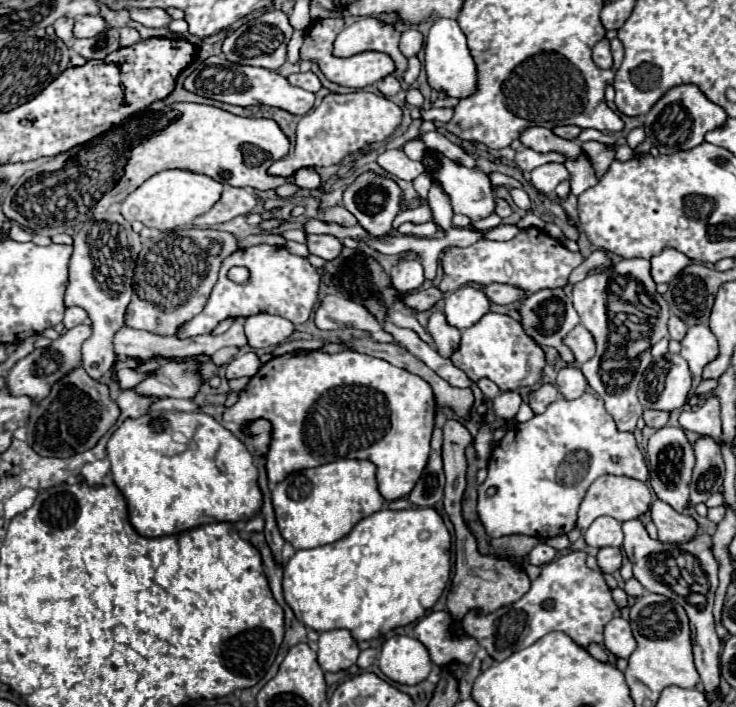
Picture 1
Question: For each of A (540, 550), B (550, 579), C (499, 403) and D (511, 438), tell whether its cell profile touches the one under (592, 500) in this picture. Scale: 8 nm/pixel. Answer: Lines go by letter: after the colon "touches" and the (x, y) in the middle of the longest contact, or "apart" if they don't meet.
A: apart
B: apart
C: apart
D: touches (597, 478)

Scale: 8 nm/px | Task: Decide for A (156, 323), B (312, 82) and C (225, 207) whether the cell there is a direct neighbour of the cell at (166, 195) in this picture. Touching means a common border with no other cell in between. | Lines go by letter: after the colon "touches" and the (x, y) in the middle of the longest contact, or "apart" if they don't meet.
A: touches (172, 230)
B: apart
C: touches (210, 208)

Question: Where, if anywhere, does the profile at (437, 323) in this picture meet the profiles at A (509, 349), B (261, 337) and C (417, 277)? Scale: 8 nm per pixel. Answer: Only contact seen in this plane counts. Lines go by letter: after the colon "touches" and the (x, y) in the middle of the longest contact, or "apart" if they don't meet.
A: touches (458, 345)
B: apart
C: apart

